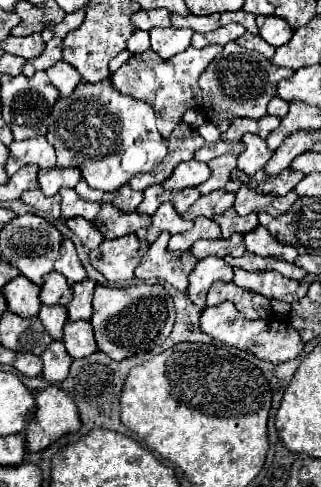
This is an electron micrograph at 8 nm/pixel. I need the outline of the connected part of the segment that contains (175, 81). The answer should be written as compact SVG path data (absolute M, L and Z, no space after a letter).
M190 45L186 51L170 57L170 59L162 59L160 55L156 55L156 51L148 49L140 55L132 55L116 73L112 73L110 81L120 93L150 103L150 107L154 109L156 119L158 119L158 131L166 139L172 133L172 129L182 121L182 115L188 109L200 107L198 77L204 71L204 67L208 67L208 63L220 51L222 51L220 45L206 45L202 49L196 49Z

